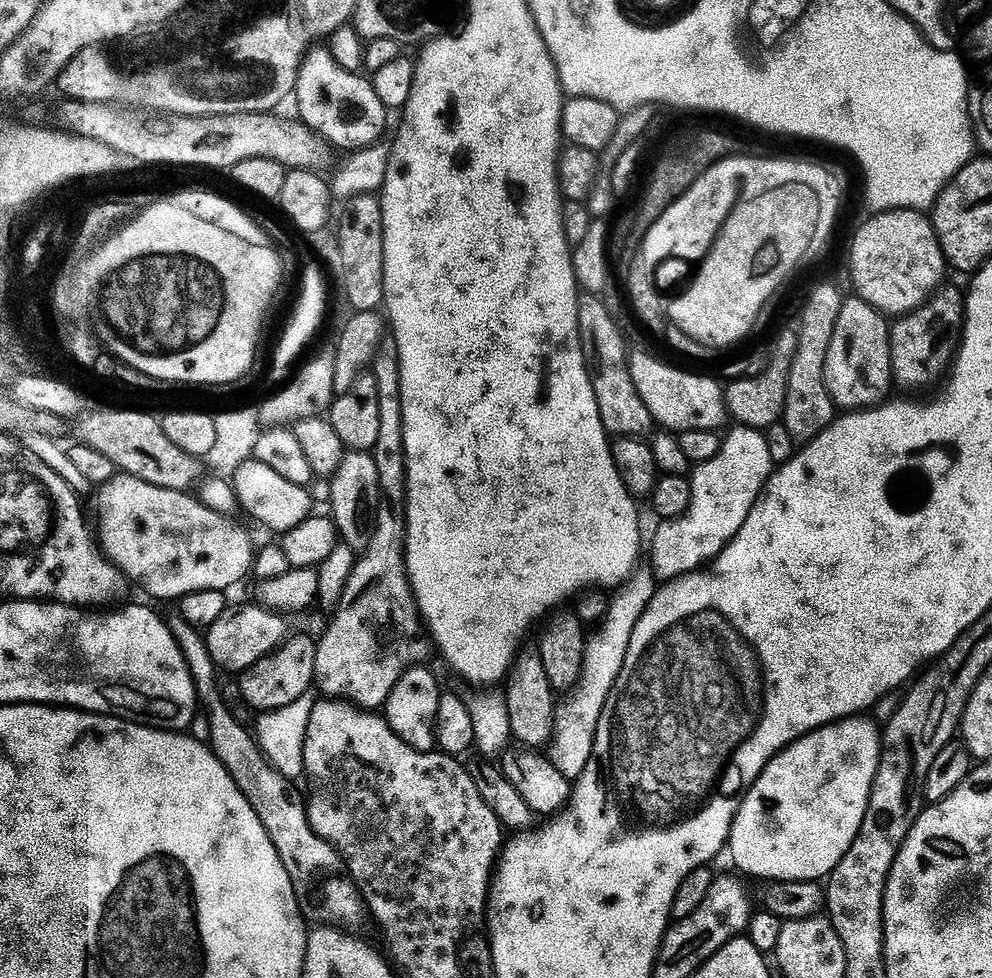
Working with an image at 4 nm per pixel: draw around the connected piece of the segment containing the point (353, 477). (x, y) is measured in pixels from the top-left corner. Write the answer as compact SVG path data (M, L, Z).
M345 451L342 466L338 466L336 473L331 476L330 484L332 484L332 509L330 509L330 515L336 524L339 539L351 552L362 554L370 546L370 538L376 529L376 515L379 514L382 507L378 466L374 466L374 458L371 452Z

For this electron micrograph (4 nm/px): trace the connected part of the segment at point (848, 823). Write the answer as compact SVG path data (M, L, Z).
M845 718L828 724L796 740L784 751L775 753L772 759L765 763L762 774L756 778L752 788L744 795L738 814L732 818L732 834L726 841L727 847L731 849L735 844L852 844L862 826L862 818L866 818L868 799L872 793L876 771L880 765L882 747L881 729L879 727L876 729L877 725L871 719L869 719L870 721L864 719L868 718Z

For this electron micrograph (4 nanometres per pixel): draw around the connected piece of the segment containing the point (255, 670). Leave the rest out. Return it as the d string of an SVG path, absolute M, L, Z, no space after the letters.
M292 636L280 645L276 651L269 653L239 677L238 691L245 705L257 708L263 714L282 710L282 706L290 706L290 702L298 702L306 690L314 686L314 658L316 657L316 640L308 636Z

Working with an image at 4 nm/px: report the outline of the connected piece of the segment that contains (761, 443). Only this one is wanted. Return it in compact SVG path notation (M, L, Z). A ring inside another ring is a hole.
M733 427L729 436L723 437L718 454L710 458L710 462L695 465L691 473L692 498L690 510L679 520L660 520L657 523L656 533L652 536L652 565L650 571L657 581L671 582L680 576L687 576L716 559L725 546L742 530L750 510L754 510L755 503L764 492L768 481L772 479L774 465L770 458L770 450L766 447L764 432L758 428Z

